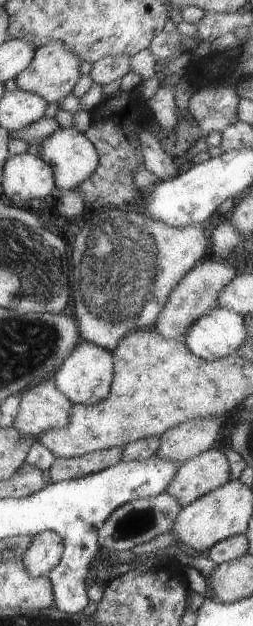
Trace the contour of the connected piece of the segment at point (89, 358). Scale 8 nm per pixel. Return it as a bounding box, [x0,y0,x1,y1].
[53,339,113,405]

